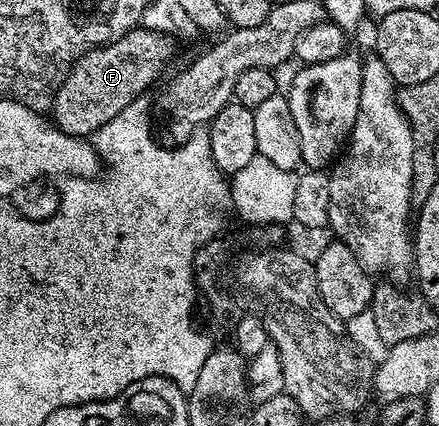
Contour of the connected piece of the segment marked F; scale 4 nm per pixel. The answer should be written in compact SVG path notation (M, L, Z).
M139 26L128 34L107 44L86 49L81 59L70 65L70 71L62 77L58 88L53 89L54 117L52 123L64 134L79 138L93 137L104 122L108 122L124 110L158 74L165 70L170 55L174 52L175 41L163 32L154 32L149 26Z

